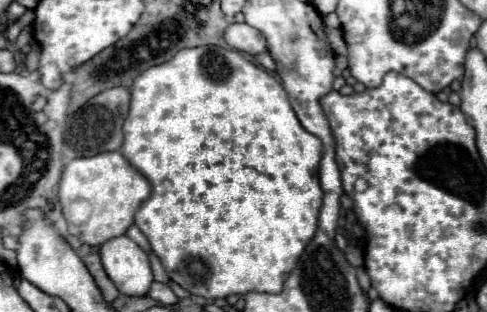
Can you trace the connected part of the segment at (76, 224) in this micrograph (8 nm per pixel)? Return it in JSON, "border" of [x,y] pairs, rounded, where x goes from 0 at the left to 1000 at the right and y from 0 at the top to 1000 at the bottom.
{"border":[[[214,487],[185,506],[144,513],[131,538],[119,615],[140,744],[181,788],[209,788],[226,763],[259,750],[259,737],[275,718],[283,660],[304,628],[308,583],[275,545],[246,487]]]}

